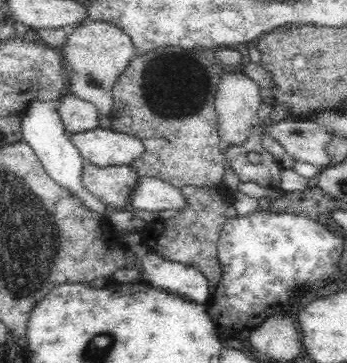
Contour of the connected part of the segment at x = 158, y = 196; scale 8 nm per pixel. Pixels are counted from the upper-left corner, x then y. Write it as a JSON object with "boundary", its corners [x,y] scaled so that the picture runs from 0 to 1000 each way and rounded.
{"boundary":[[[441,488],[401,490],[398,512],[386,521],[372,551],[372,579],[516,579],[533,567],[530,534],[516,521]]]}

